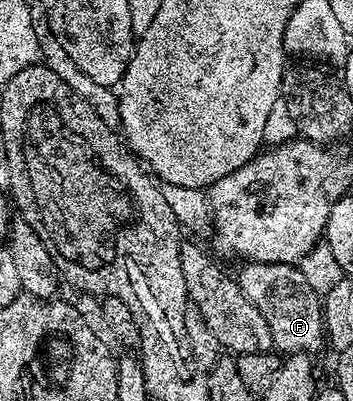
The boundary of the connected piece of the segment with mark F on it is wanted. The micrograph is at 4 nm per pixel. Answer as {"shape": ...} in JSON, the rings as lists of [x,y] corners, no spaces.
{"shape":[[[251,262],[243,265],[244,269],[238,273],[240,289],[266,318],[266,326],[270,326],[272,347],[277,353],[284,352],[316,352],[320,347],[325,347],[326,333],[324,330],[324,310],[322,307],[321,293],[314,291],[310,282],[300,273],[299,267],[290,264],[254,264]]]}

